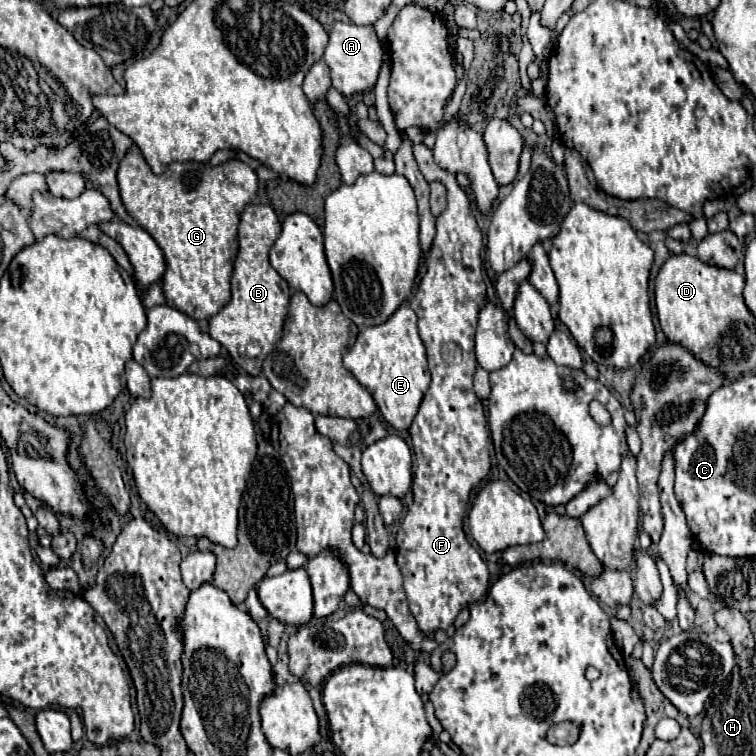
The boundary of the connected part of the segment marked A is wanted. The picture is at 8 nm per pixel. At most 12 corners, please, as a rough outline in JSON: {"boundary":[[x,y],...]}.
{"boundary":[[335,22],[323,60],[333,86],[357,94],[377,80],[373,26]]}

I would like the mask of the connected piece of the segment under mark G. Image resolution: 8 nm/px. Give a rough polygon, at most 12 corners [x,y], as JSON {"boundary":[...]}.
{"boundary":[[133,146],[117,182],[163,250],[167,304],[215,316],[231,300],[239,216],[257,174]]}

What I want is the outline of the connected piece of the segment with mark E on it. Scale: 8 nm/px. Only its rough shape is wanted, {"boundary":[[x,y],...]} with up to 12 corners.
{"boundary":[[417,314],[361,330],[343,364],[395,430],[431,380]]}

